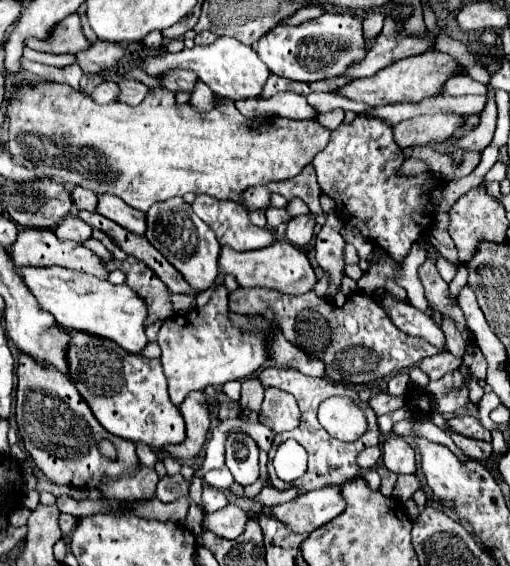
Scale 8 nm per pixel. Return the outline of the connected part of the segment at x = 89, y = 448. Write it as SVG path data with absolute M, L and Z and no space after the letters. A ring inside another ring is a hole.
M20 352L18 356L18 390L16 390L16 422L36 468L54 484L68 484L76 488L96 488L100 480L134 472L138 466L134 442L112 436L94 418L92 410L78 394L76 386L62 376L52 364L38 364L32 356ZM110 440L118 450L118 460L108 460L100 454L98 442Z

